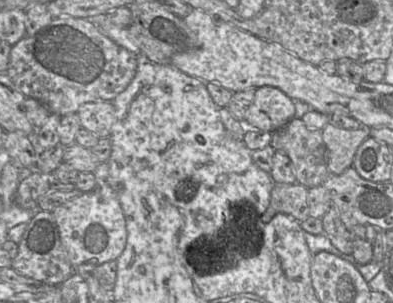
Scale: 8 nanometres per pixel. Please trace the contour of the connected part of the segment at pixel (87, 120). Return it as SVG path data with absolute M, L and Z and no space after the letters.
M90 102L81 105L76 112L81 127L94 133L98 138L109 138L116 120L113 102Z

